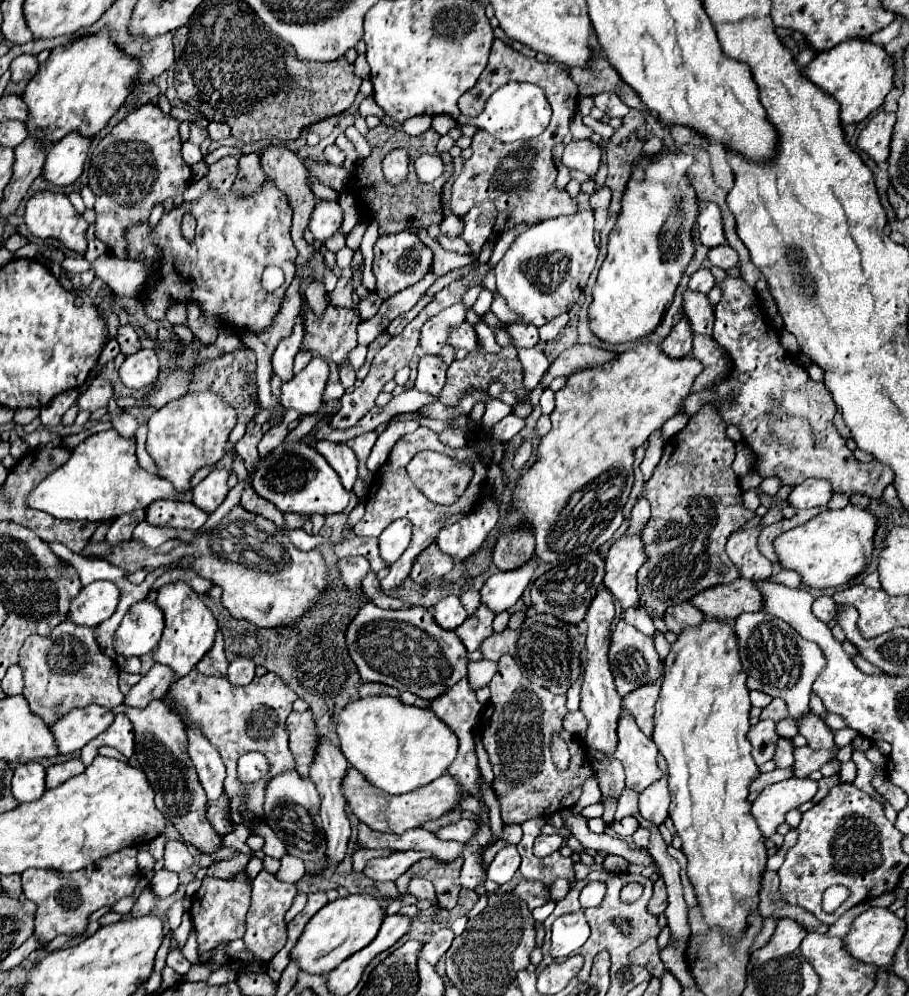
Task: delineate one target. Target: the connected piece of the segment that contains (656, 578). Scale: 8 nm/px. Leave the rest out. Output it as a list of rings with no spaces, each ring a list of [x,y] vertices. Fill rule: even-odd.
[[[703,404],[689,424],[665,442],[663,458],[647,484],[639,470],[645,450],[639,448],[635,452],[635,484],[623,506],[623,516],[629,518],[641,494],[651,502],[651,518],[643,532],[647,562],[637,574],[639,604],[649,616],[663,616],[669,606],[691,600],[709,586],[729,584],[741,576],[725,554],[725,542],[731,532],[755,518],[755,512],[743,508],[743,492],[731,468],[735,442],[725,434],[725,428],[727,424],[721,420],[719,410],[713,404]]]

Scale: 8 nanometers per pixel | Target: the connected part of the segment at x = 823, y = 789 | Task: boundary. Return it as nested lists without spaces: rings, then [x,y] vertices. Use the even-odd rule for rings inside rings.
[[[835,774],[835,776],[829,776],[829,778],[821,778],[821,780],[819,780],[819,790],[817,790],[815,798],[813,798],[813,804],[821,802],[835,784],[839,784],[839,776],[837,776],[837,774]]]

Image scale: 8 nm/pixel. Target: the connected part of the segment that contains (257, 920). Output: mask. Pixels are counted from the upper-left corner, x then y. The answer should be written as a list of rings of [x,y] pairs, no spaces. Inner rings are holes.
[[[261,870],[257,874],[257,878],[251,884],[251,906],[249,906],[249,914],[247,914],[247,932],[243,936],[245,942],[245,950],[253,956],[253,960],[261,962],[261,964],[269,964],[271,958],[285,946],[285,938],[287,938],[287,924],[283,920],[285,912],[289,910],[295,894],[297,894],[297,886],[291,882],[283,882],[277,878],[277,874],[271,874],[267,870]]]

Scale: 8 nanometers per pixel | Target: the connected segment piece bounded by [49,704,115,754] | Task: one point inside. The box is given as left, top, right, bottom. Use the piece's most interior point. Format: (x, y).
(72, 731)

